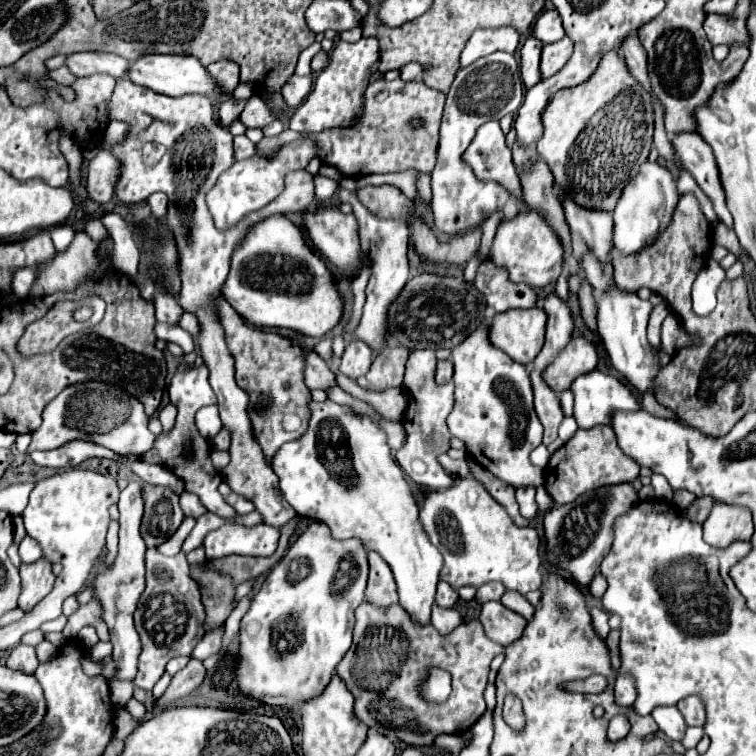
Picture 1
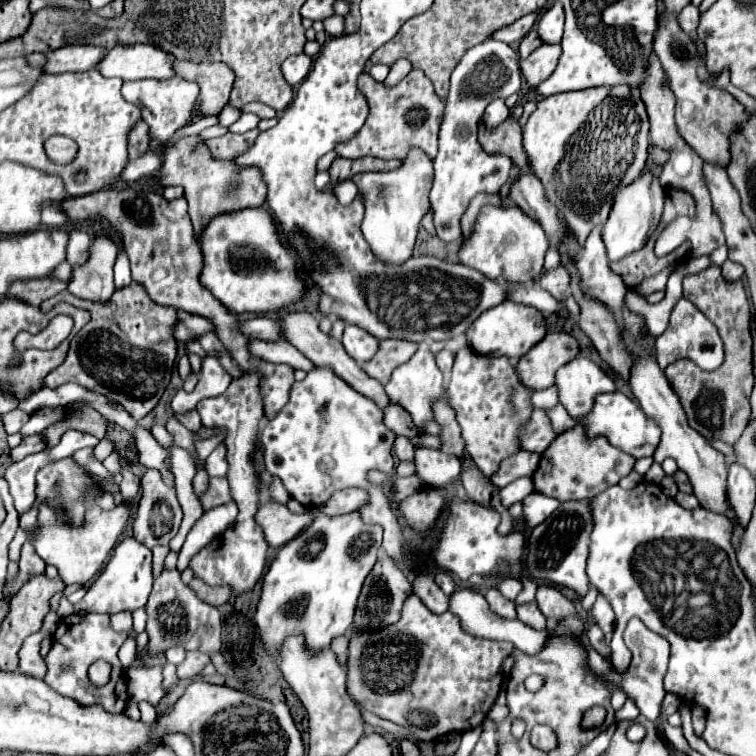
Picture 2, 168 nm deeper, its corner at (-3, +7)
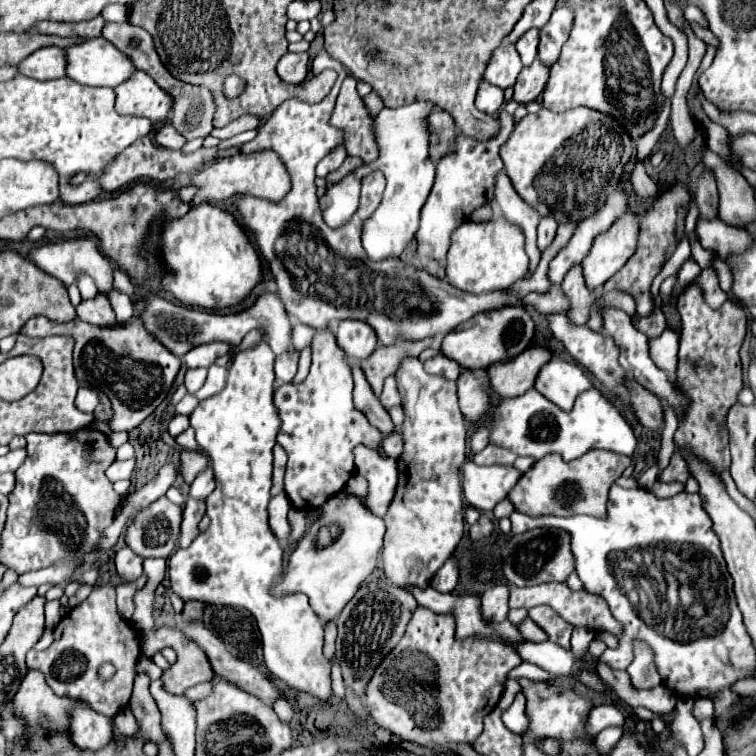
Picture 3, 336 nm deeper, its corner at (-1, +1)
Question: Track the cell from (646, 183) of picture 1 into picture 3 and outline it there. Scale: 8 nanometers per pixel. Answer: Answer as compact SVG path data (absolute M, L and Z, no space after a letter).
M625 214L619 218L611 230L595 236L589 256L583 264L583 278L589 292L601 288L635 252L639 232L639 218L635 214Z

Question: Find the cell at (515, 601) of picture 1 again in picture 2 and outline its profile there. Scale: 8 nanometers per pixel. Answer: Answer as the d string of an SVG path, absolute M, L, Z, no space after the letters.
M537 602L517 606L517 616L519 616L521 622L525 622L527 626L531 626L535 630L545 630L547 628L547 618L537 608Z

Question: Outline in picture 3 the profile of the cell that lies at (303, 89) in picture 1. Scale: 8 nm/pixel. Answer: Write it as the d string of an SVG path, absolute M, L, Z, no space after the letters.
M285 54L277 64L277 74L289 84L301 84L309 72L309 54Z

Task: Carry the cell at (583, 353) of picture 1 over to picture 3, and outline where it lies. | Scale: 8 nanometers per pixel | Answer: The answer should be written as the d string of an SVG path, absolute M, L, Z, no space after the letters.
M533 344L511 360L491 364L491 368L487 368L487 376L491 380L493 392L501 398L515 398L531 390L535 386L535 372L539 372L549 358L549 350Z

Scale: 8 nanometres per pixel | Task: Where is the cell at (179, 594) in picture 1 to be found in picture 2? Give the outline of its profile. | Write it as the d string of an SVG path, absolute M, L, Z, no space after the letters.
M163 568L155 578L153 592L145 606L147 610L147 634L149 634L149 652L161 654L171 646L183 646L185 650L201 650L205 654L221 648L221 616L219 610L203 602L187 584L181 580L177 568Z

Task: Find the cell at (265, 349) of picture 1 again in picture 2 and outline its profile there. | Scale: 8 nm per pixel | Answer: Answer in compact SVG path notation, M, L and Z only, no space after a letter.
M99 190L85 196L71 196L63 202L63 208L71 214L71 218L89 218L89 216L103 216L111 222L111 226L119 232L123 248L127 250L131 262L131 276L135 282L145 286L149 296L163 306L173 306L175 310L185 310L189 314L199 314L213 322L215 334L237 362L243 372L257 372L261 374L261 398L265 408L265 418L273 420L289 402L289 392L295 382L295 370L289 364L271 364L253 356L249 350L249 336L241 332L237 326L237 316L233 316L203 284L201 284L201 270L203 270L203 254L201 248L195 244L193 228L187 214L185 198L165 200L159 192L153 190Z

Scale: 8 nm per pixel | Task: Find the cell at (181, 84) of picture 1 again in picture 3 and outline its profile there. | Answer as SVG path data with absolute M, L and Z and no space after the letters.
M91 38L65 48L67 78L87 86L111 86L127 80L135 66L105 38Z

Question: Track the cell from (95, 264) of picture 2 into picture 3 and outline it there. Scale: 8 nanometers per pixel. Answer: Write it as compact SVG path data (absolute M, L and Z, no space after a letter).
M101 294L93 300L83 300L77 306L77 318L93 326L113 326L115 324L115 312L109 300Z

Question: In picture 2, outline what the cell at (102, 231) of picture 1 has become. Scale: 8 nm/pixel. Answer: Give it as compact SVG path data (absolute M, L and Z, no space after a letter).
M119 248L119 256L117 256L117 262L115 262L115 286L123 288L123 286L129 286L131 282L133 280L131 280L129 258L125 256L125 250Z

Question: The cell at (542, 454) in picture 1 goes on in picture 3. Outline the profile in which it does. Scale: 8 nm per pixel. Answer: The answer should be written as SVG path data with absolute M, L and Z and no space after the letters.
M471 460L463 464L462 485L466 501L481 510L491 512L497 502L515 486L521 472L513 466L477 466Z

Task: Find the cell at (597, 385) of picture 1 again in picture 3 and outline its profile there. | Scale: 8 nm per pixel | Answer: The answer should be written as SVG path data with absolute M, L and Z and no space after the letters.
M551 358L537 372L535 388L559 408L571 408L575 396L587 388L593 388L593 384L589 376L575 364L569 364L561 358Z

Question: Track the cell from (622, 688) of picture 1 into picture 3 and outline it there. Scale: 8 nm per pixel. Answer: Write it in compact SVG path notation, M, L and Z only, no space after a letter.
M601 704L601 706L591 708L589 712L587 722L585 722L585 736L595 738L603 728L623 726L623 724L625 724L625 716L615 704Z

